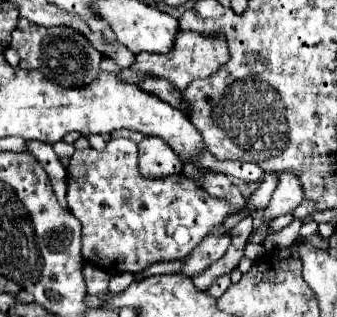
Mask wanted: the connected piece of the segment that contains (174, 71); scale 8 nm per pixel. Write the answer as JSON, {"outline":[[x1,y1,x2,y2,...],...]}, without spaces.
{"outline":[[179,32,177,34,177,48,173,48,173,52,169,52,169,56,157,56,157,54,137,54,135,62,125,68,119,78,125,84,135,84,139,86,143,82,145,76,153,76,153,78,165,78,169,80,173,86,177,86,179,92,183,92,193,80,197,78,207,78,209,74,213,74,221,62,225,64,225,60,229,60,229,52,225,48,225,40,223,36,201,36,195,32]]}

